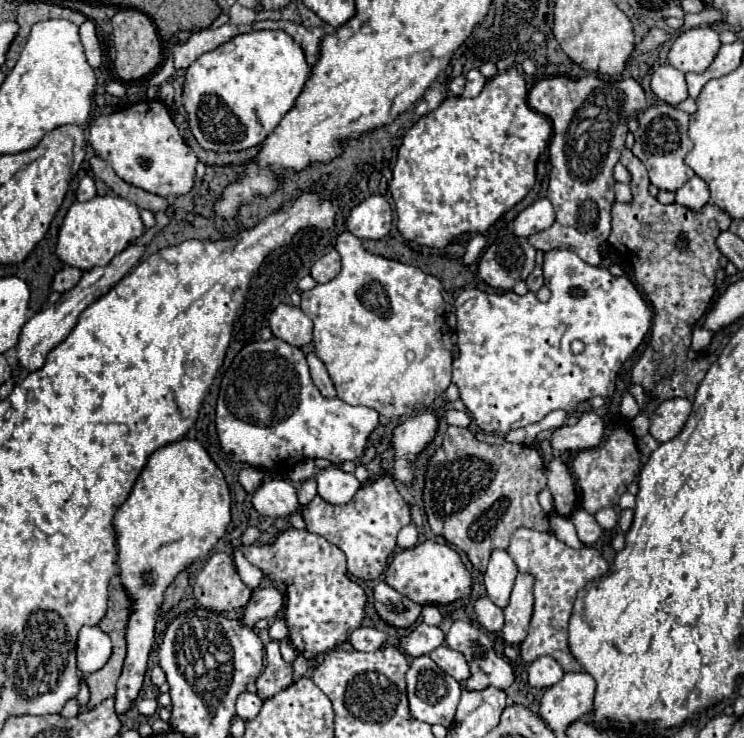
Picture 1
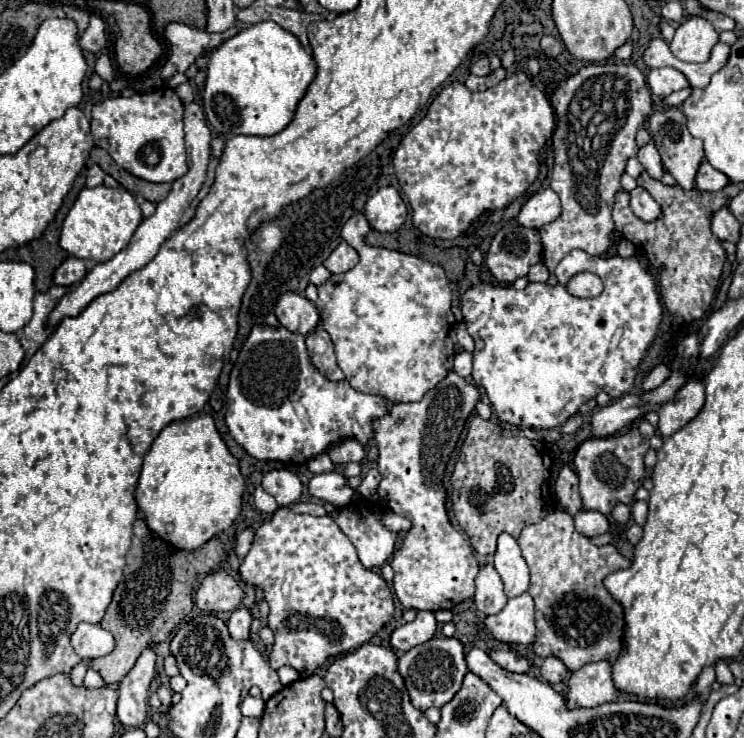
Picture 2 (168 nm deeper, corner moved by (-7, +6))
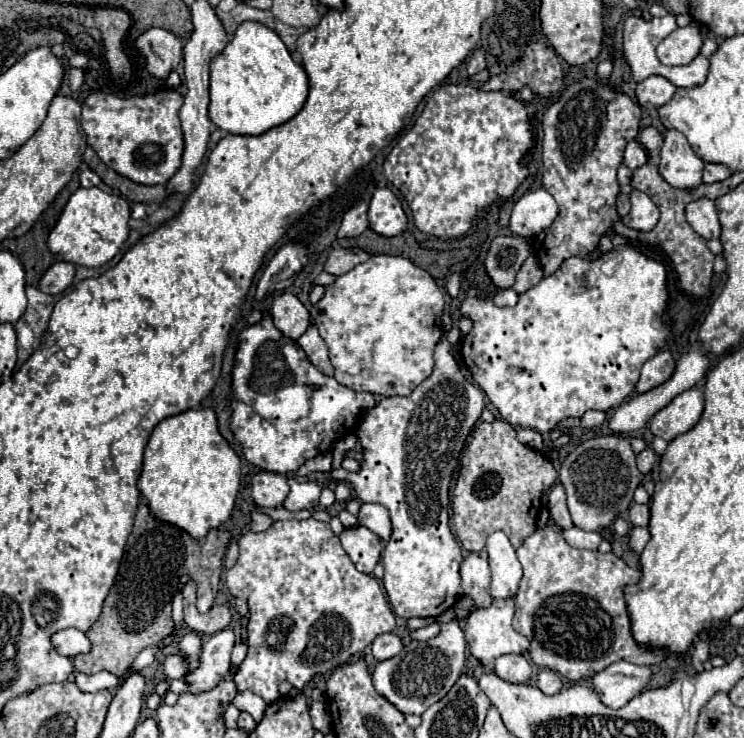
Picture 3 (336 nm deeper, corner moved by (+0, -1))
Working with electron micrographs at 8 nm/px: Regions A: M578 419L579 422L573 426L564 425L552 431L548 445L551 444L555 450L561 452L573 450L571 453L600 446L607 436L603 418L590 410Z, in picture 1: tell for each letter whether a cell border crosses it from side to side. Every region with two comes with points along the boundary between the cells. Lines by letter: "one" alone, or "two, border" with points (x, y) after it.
A: one

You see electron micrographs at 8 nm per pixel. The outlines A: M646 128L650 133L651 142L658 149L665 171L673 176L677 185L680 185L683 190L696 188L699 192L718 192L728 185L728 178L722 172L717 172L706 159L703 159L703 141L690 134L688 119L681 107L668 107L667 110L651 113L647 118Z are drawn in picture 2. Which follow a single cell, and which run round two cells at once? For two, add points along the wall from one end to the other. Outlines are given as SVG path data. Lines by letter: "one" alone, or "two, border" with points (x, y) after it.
A: two, border (703, 159), (699, 163), (694, 177), (695, 187)

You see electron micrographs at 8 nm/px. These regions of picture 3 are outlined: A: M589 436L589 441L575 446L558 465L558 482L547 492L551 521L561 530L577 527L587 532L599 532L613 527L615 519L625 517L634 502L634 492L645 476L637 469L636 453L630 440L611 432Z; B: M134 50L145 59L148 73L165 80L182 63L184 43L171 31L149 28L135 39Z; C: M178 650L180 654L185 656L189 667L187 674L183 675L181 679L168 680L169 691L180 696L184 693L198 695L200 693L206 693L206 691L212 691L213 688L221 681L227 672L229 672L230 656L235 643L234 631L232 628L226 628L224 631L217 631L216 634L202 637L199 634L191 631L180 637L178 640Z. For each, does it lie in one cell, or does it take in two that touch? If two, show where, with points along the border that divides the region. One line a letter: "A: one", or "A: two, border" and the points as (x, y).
A: two, border (559, 481), (564, 489), (565, 502), (573, 526)
B: one
C: two, border (203, 637), (198, 663), (188, 672)

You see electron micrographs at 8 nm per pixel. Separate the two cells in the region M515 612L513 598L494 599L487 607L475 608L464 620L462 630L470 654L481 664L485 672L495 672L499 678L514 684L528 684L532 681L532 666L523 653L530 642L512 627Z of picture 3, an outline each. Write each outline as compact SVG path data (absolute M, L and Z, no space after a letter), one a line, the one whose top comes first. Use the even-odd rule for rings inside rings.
M513 598L494 599L487 607L475 608L464 620L462 630L470 654L481 664L485 672L495 671L496 659L506 654L523 654L528 651L530 642L512 627L515 612Z
M506 654L496 659L495 671L499 678L514 684L532 681L532 666L523 654Z

